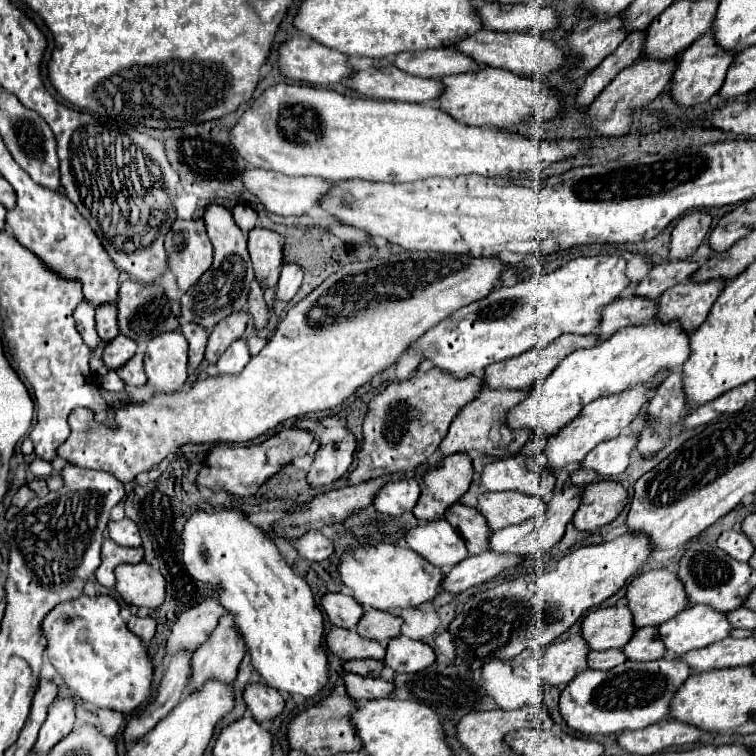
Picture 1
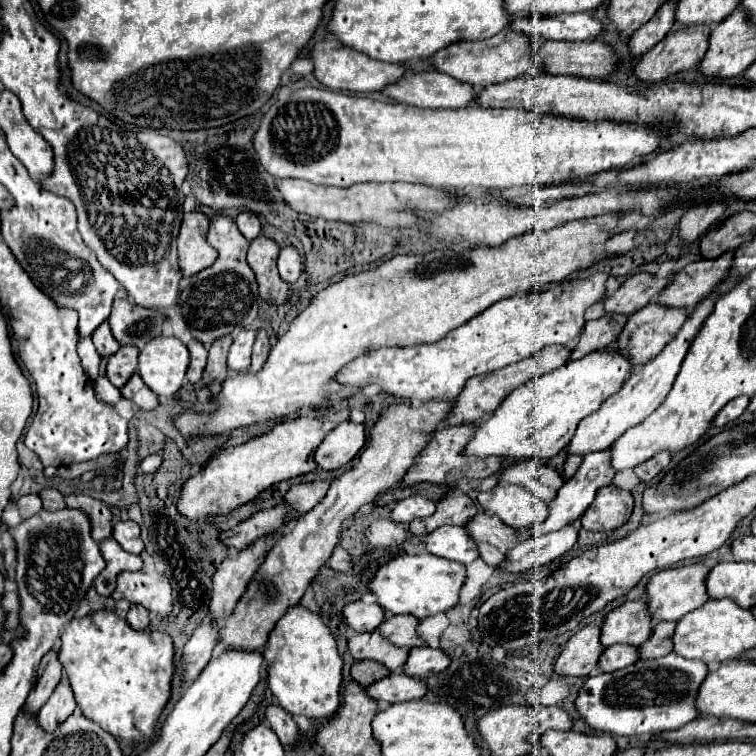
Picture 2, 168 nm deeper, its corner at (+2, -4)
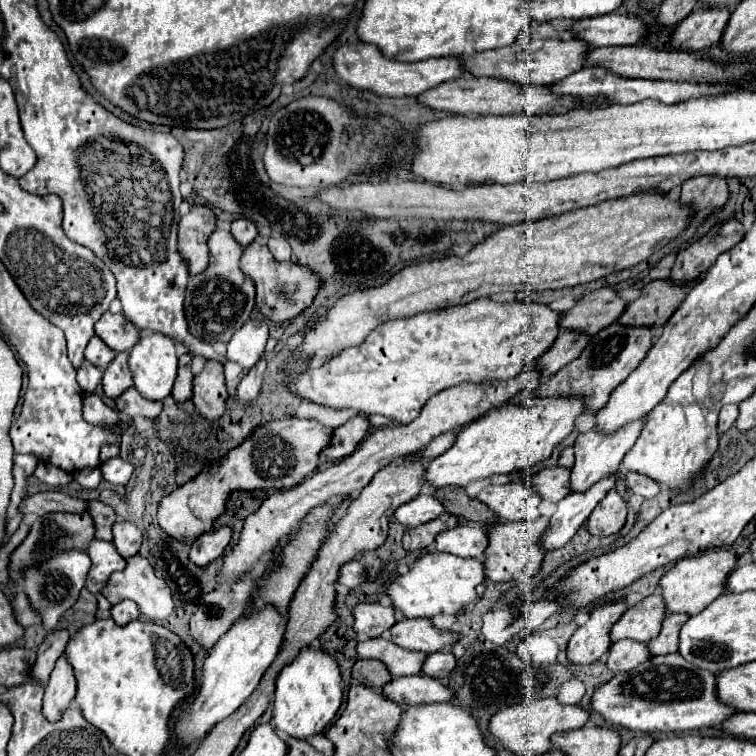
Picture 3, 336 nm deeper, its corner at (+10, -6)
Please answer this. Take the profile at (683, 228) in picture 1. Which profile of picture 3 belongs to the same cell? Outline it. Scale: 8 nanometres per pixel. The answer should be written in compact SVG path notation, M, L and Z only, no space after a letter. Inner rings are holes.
M695 176L683 182L681 202L697 204L697 212L709 206L721 208L727 202L727 180L721 176Z

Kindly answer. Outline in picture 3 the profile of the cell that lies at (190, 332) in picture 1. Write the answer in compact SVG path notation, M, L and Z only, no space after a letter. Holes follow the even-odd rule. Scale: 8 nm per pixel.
M183 354L179 358L179 372L177 372L177 378L175 378L175 384L173 384L173 400L175 402L185 402L191 398L191 386L193 386L193 374L191 374L191 356L189 354Z

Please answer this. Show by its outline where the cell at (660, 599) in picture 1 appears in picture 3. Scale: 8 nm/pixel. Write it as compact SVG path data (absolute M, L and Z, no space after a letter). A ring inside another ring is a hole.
M709 550L691 558L681 558L667 574L661 578L659 586L663 588L663 598L667 612L687 612L689 616L705 610L717 596L725 592L725 576L735 568L737 554L731 550Z

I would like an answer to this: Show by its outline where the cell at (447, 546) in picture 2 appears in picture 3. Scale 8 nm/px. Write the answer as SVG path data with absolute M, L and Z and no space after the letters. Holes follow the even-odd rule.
M459 524L453 530L445 530L435 540L435 548L439 552L479 560L483 560L487 544L489 544L487 532L481 526L469 526L469 524Z

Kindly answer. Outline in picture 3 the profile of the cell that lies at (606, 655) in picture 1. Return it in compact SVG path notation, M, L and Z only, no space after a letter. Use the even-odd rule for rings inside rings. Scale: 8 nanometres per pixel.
M619 640L611 646L607 654L607 666L609 670L617 672L629 672L651 658L651 652L647 650L645 642L635 640Z

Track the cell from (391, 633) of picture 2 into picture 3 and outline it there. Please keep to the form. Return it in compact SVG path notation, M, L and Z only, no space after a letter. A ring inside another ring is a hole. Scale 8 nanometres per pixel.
M405 618L391 628L391 638L401 648L435 654L447 646L453 646L459 640L459 634L439 630L425 618Z

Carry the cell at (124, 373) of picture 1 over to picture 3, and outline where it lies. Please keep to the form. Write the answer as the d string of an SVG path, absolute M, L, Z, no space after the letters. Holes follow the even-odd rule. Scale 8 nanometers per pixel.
M129 388L123 392L123 396L119 396L117 400L117 410L129 418L135 416L143 416L143 418L151 418L155 420L159 416L159 412L163 410L161 402L153 402L153 400L145 400L135 388Z

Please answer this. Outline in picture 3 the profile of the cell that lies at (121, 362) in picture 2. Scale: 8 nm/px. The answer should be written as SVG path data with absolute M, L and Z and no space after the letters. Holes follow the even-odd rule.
M121 352L115 356L115 360L107 366L103 374L103 392L109 398L117 398L131 386L133 386L133 378L127 366L127 352Z

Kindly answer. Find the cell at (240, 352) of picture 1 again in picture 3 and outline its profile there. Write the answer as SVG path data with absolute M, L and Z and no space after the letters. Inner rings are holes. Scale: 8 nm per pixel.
M251 318L229 340L227 358L231 362L241 364L245 370L249 370L263 356L267 340L269 340L269 322L267 320L259 320L259 318Z

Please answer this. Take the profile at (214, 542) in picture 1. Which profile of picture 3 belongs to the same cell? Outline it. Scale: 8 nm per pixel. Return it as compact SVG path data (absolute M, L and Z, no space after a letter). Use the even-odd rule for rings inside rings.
M303 648L299 656L289 666L285 666L277 678L273 698L273 724L279 732L291 738L307 740L327 730L327 726L339 712L341 700L343 700L343 686L337 662L327 652Z

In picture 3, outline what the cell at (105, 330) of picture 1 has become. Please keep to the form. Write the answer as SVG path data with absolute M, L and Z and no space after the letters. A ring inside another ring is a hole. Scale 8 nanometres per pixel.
M93 336L85 348L85 360L89 360L97 368L107 368L109 362L115 358L115 352L97 336Z

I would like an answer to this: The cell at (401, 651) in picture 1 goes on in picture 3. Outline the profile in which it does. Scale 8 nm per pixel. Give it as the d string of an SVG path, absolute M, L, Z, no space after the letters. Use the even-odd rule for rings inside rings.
M435 652L427 656L423 664L423 674L443 680L449 676L449 672L453 672L453 668L455 668L455 656L451 652Z

